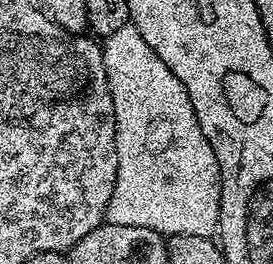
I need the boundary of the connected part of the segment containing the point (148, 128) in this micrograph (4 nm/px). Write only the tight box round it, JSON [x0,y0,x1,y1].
[102,22,222,238]

